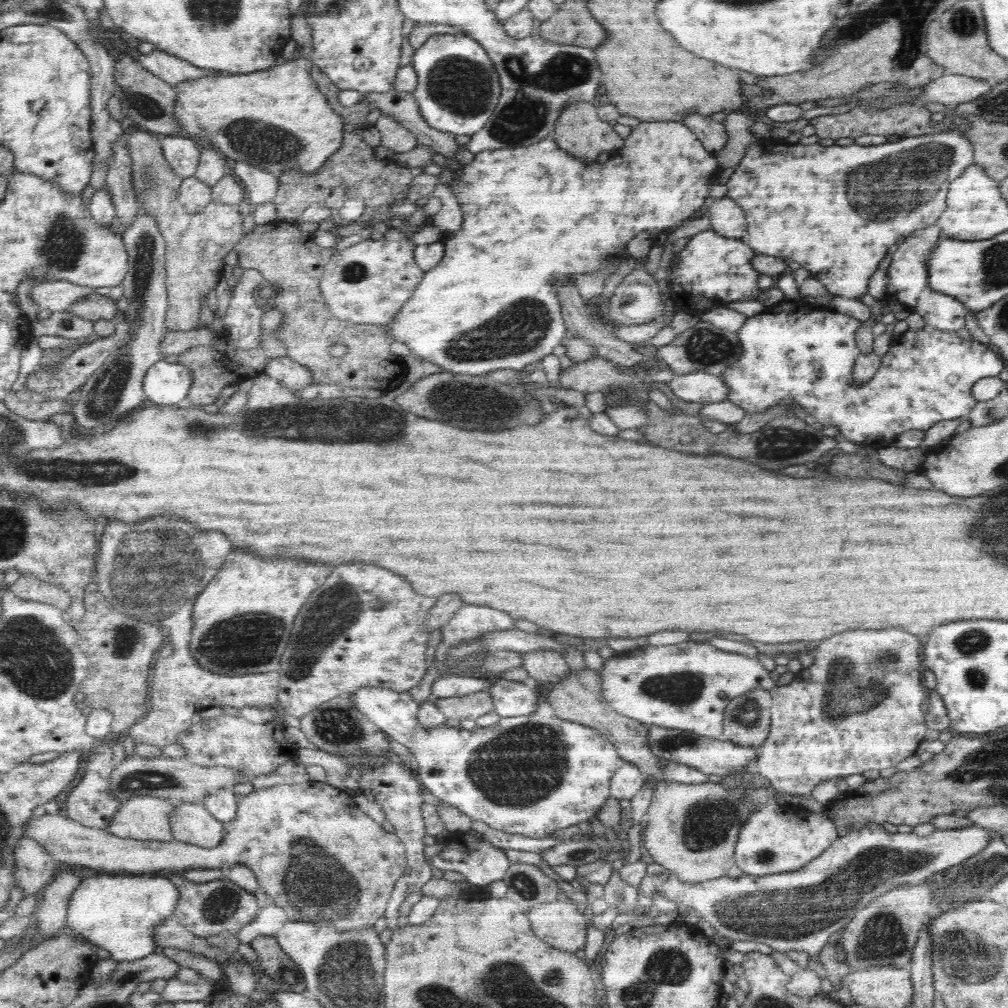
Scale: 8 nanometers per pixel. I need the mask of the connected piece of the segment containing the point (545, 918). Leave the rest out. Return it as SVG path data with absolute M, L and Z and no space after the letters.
M560 899L554 902L545 902L534 906L526 913L531 929L539 939L547 941L554 948L572 953L580 949L584 950L587 939L586 919L584 919L584 913L579 912L576 902Z

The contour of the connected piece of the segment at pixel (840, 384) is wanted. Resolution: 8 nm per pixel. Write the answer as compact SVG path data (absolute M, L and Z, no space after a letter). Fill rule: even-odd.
M782 300L780 303L774 306L773 309L762 312L758 315L747 317L746 322L742 325L740 330L737 330L738 339L740 339L740 345L742 345L742 354L740 358L726 370L720 374L722 381L728 385L730 394L728 394L728 402L732 402L735 406L746 410L746 413L754 414L761 413L762 411L772 408L774 404L798 404L798 406L804 406L808 415L812 414L818 422L818 424L824 424L824 426L832 426L832 428L826 428L826 430L834 430L834 432L840 432L842 436L838 436L838 440L852 440L856 444L862 444L862 446L870 446L871 449L877 450L879 447L885 447L892 445L893 442L906 430L928 430L931 426L934 426L936 422L940 420L952 420L954 418L966 418L970 412L976 406L978 400L974 400L970 390L972 385L981 378L989 376L999 375L1004 367L1007 365L1000 354L992 351L988 348L988 345L976 340L965 340L956 335L956 333L950 333L946 331L938 330L930 325L926 324L921 329L908 329L902 335L894 338L891 343L891 347L887 353L881 358L879 369L875 372L872 378L868 379L868 382L864 382L864 386L860 384L860 388L853 384L853 370L857 357L860 352L857 350L857 344L855 343L854 332L862 326L863 322L846 314L837 313L835 310L827 308L818 308L807 302L801 300Z

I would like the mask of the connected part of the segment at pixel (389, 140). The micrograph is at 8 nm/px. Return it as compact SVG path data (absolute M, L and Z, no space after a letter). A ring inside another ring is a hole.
M380 115L374 127L380 131L382 137L380 146L387 147L393 153L409 152L410 149L420 146L413 132L407 130L390 115Z

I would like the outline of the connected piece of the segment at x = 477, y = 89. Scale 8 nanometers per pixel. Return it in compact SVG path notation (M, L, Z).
M464 33L432 35L415 50L410 63L418 75L418 84L411 92L418 101L422 117L429 126L454 136L467 135L469 137L484 129L499 103L501 82L493 61L477 40Z

